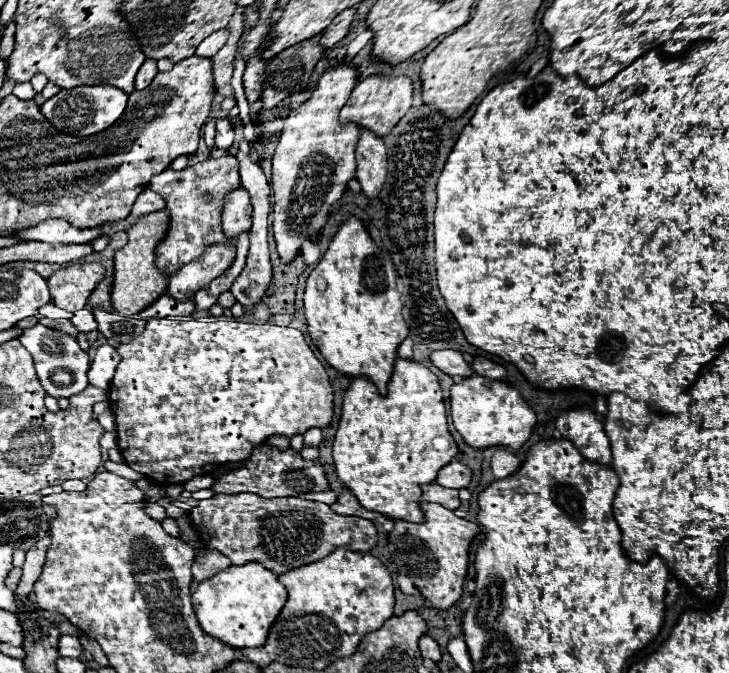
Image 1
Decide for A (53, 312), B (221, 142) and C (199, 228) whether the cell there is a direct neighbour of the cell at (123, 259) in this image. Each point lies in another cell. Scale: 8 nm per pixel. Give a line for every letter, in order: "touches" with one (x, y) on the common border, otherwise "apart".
A: apart
B: apart
C: touches (159, 241)

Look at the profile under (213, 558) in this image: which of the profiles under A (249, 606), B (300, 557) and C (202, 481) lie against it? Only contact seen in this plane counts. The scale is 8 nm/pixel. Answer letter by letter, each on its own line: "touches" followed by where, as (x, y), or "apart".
A: touches (215, 573)
B: touches (221, 553)
C: apart

